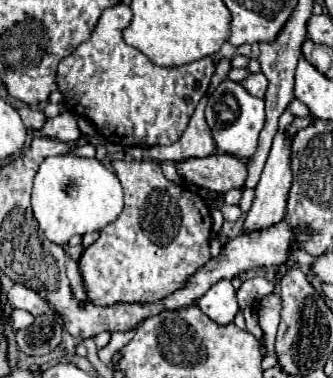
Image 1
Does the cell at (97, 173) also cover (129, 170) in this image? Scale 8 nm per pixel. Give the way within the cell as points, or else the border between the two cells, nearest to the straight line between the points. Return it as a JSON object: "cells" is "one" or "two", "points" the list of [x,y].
{"cells":"two","points":[[102,229],[112,223],[114,219],[117,219],[123,209],[122,184],[114,171]]}

